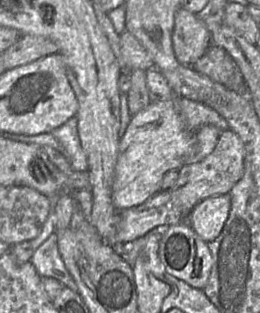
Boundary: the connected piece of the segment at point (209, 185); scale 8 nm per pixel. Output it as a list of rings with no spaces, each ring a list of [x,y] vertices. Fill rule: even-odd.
[[[224,130],[220,133],[214,149],[201,161],[186,164],[178,170],[178,178],[174,185],[167,190],[160,190],[155,195],[161,192],[168,192],[171,200],[169,205],[172,207],[190,211],[197,203],[204,200],[207,197],[216,195],[228,194],[233,186],[242,178],[244,174],[244,146],[240,138],[230,130]]]

